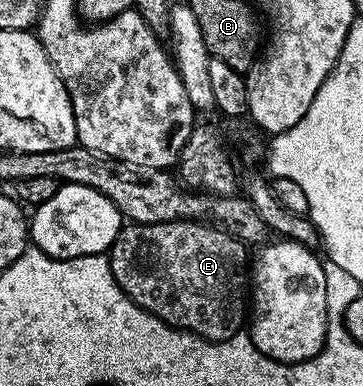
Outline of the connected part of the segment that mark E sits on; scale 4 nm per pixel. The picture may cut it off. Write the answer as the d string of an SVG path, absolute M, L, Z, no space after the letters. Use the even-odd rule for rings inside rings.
M171 220L161 224L134 224L125 223L120 229L120 233L114 238L112 247L108 249L108 265L114 274L117 286L128 294L142 310L154 314L159 320L165 320L174 328L183 328L185 332L192 332L200 336L203 340L229 340L237 332L241 331L246 324L246 293L250 288L250 252L243 240L237 240L235 236L224 231L219 226L213 226L208 222L198 220Z

